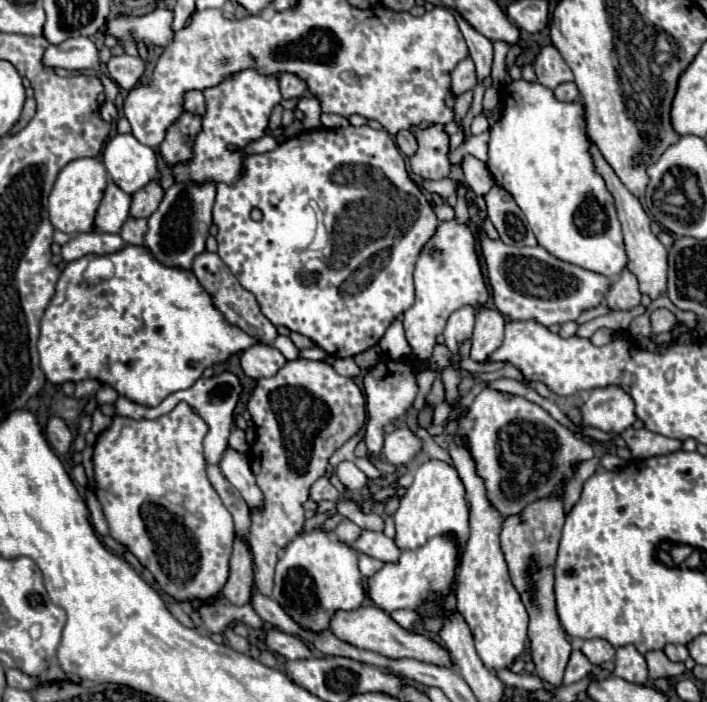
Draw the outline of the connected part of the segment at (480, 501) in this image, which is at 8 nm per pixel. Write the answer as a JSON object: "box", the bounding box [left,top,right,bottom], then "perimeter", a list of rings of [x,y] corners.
{"box":[436,421,528,671],"perimeter":[[[450,421],[446,433],[436,437],[436,443],[444,447],[454,467],[466,487],[466,495],[470,501],[470,539],[460,563],[460,583],[458,583],[458,613],[466,621],[466,625],[472,631],[474,647],[478,651],[478,657],[490,671],[506,669],[510,667],[524,651],[526,645],[526,633],[528,633],[528,613],[526,607],[514,589],[508,567],[504,561],[504,555],[500,551],[500,529],[502,529],[502,517],[496,509],[490,507],[490,501],[486,499],[484,481],[476,475],[474,461],[470,459],[468,449],[464,443],[454,437],[456,423]]]}

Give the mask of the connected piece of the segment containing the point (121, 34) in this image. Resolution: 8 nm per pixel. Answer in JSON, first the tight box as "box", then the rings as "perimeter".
{"box":[106,9,174,55],"perimeter":[[[154,9],[152,13],[132,17],[118,13],[106,23],[106,35],[118,39],[118,43],[126,49],[128,55],[138,55],[138,43],[146,47],[162,47],[166,49],[174,37],[174,11],[170,9]]]}

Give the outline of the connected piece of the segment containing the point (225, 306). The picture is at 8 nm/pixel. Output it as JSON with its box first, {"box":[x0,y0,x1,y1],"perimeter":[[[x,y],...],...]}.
{"box":[192,251,278,343],"perimeter":[[[202,251],[202,255],[196,255],[194,263],[192,263],[192,271],[198,277],[198,281],[202,283],[202,287],[214,297],[214,305],[224,313],[224,317],[226,317],[228,323],[238,325],[250,337],[256,337],[256,339],[260,339],[264,343],[274,343],[274,339],[278,335],[276,327],[264,317],[264,313],[260,311],[260,305],[258,305],[256,297],[238,283],[238,279],[230,273],[230,269],[224,265],[224,261],[220,259],[218,253]]]}

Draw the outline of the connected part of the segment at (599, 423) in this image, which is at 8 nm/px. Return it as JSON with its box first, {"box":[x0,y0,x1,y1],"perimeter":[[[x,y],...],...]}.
{"box":[580,387,644,435],"perimeter":[[[606,387],[606,389],[594,389],[586,397],[586,401],[580,407],[582,413],[582,425],[600,429],[604,433],[616,433],[620,435],[624,429],[633,424],[635,429],[644,424],[634,415],[634,401],[628,393],[620,387]]]}

